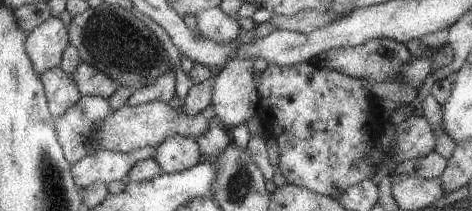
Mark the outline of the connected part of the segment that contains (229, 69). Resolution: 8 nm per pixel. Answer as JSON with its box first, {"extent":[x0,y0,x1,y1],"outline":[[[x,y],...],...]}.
{"extent":[211,58,260,129],"outline":[[[234,58],[229,60],[224,68],[213,76],[211,106],[215,114],[222,120],[221,125],[228,129],[238,127],[248,122],[254,116],[258,116],[258,102],[260,98],[256,86],[254,86],[253,60],[250,58]]]}

